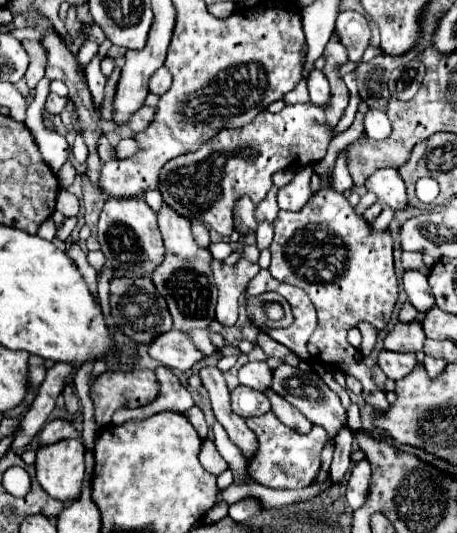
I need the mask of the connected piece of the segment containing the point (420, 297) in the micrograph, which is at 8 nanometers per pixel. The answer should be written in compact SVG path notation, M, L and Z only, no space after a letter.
M406 269L402 279L404 279L404 289L408 295L408 301L420 313L426 313L434 305L434 295L430 293L430 285L428 285L428 275L418 269Z

